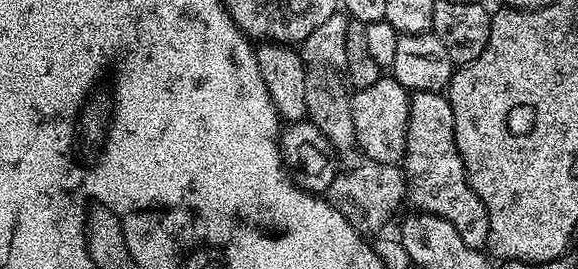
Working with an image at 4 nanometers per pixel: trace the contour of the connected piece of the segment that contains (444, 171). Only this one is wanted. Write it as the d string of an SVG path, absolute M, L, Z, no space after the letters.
M417 90L411 94L409 124L407 125L407 152L403 156L401 166L407 179L405 194L409 202L411 198L412 204L415 205L412 207L416 211L424 214L436 214L445 220L449 220L449 224L453 224L453 228L457 228L457 232L461 232L461 240L465 240L465 244L469 244L469 248L478 250L487 246L489 212L467 179L467 173L455 143L453 108L442 93L434 90Z

